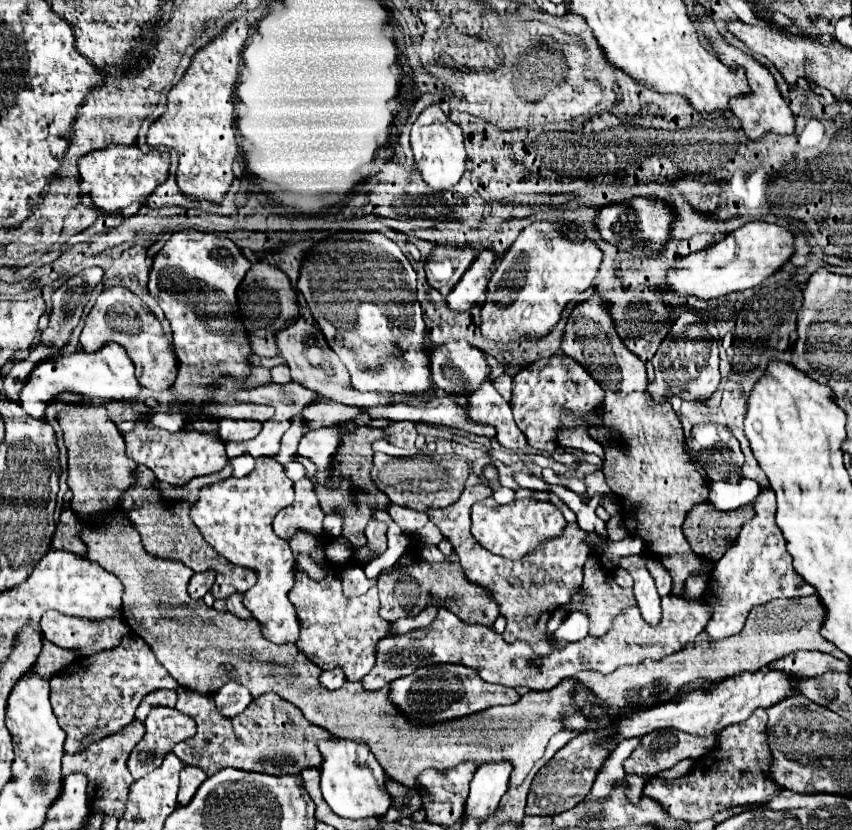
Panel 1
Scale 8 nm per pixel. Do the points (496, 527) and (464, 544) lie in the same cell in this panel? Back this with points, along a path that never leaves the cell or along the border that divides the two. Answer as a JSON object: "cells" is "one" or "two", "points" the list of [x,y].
{"cells":"two","points":[[491,496],[473,505],[471,509],[471,534],[474,535],[474,538],[484,548],[487,548],[495,555],[510,560],[519,560]]}

